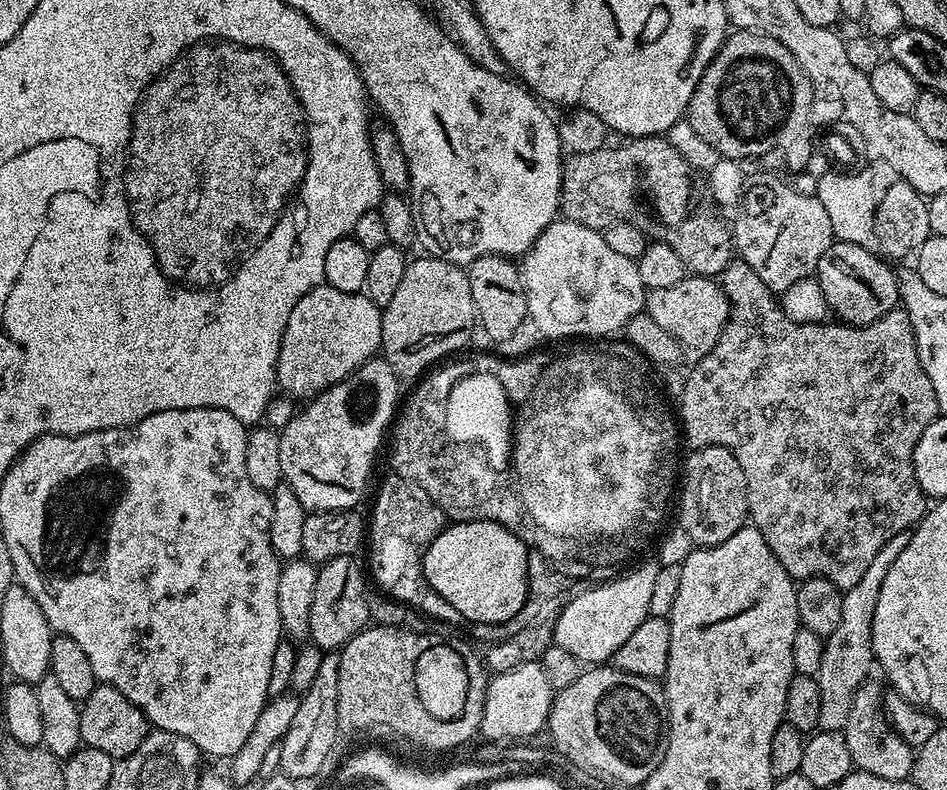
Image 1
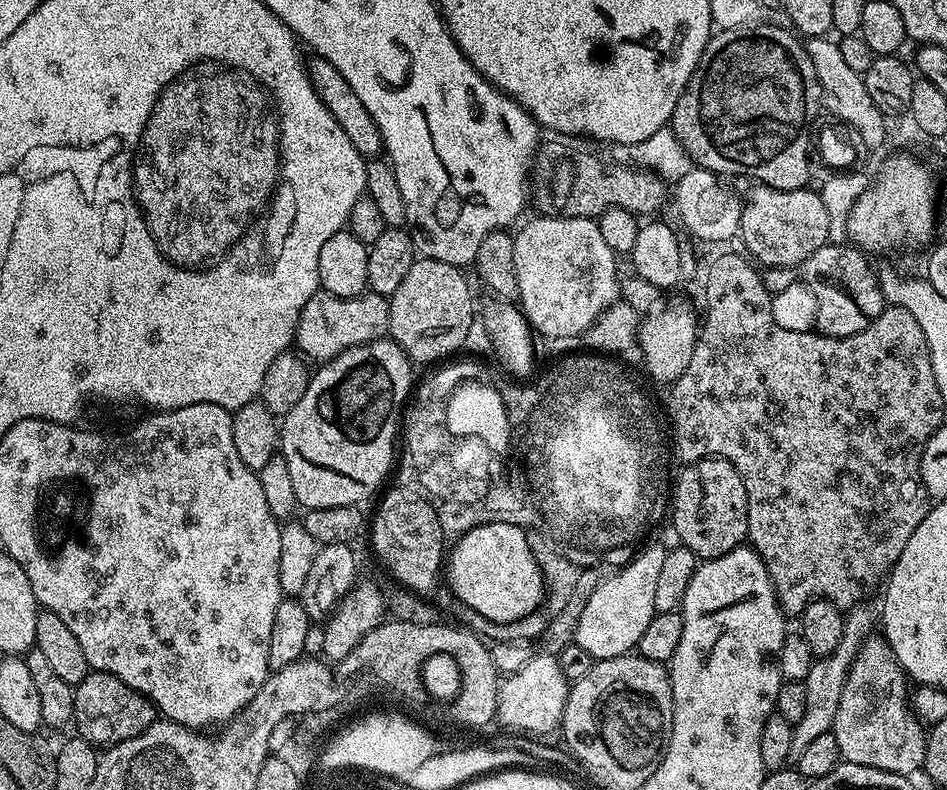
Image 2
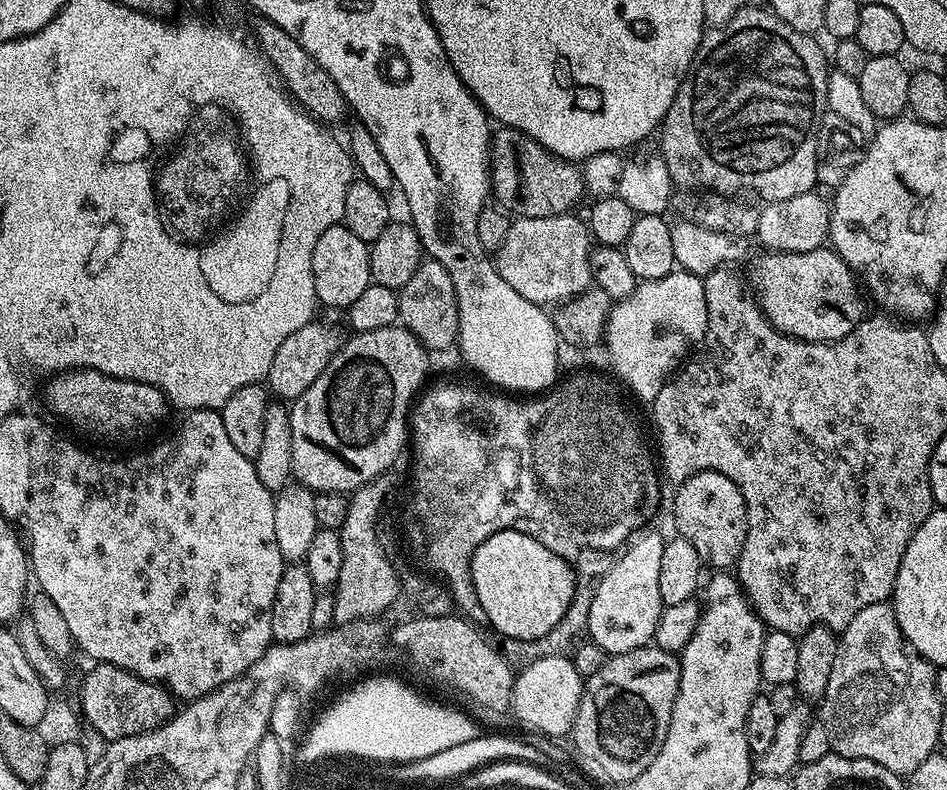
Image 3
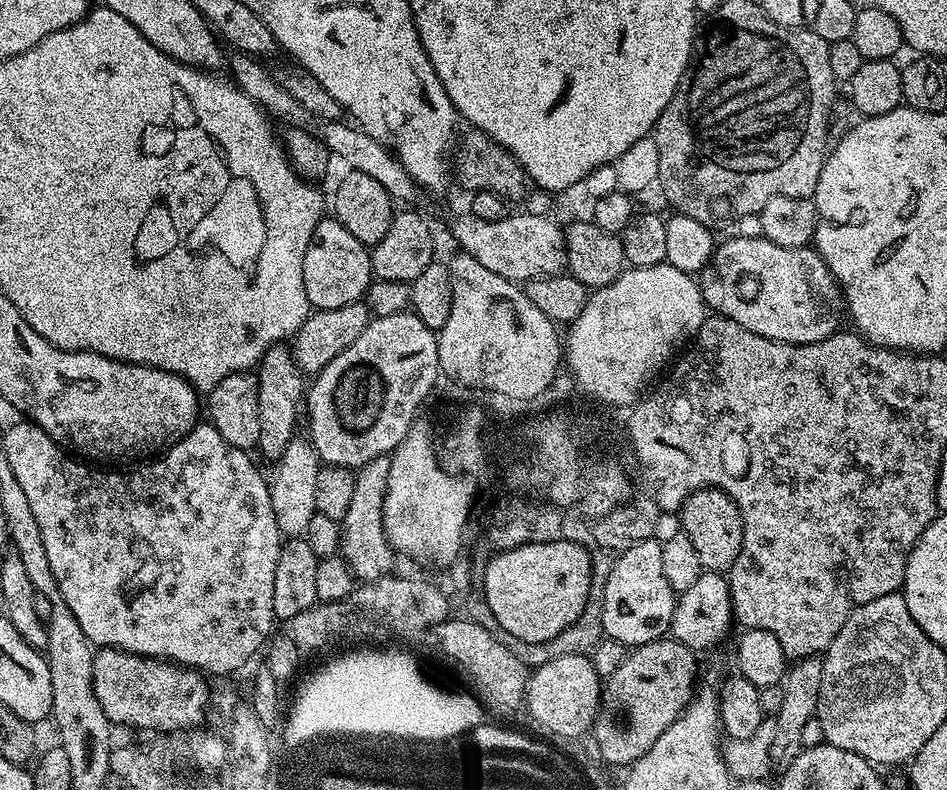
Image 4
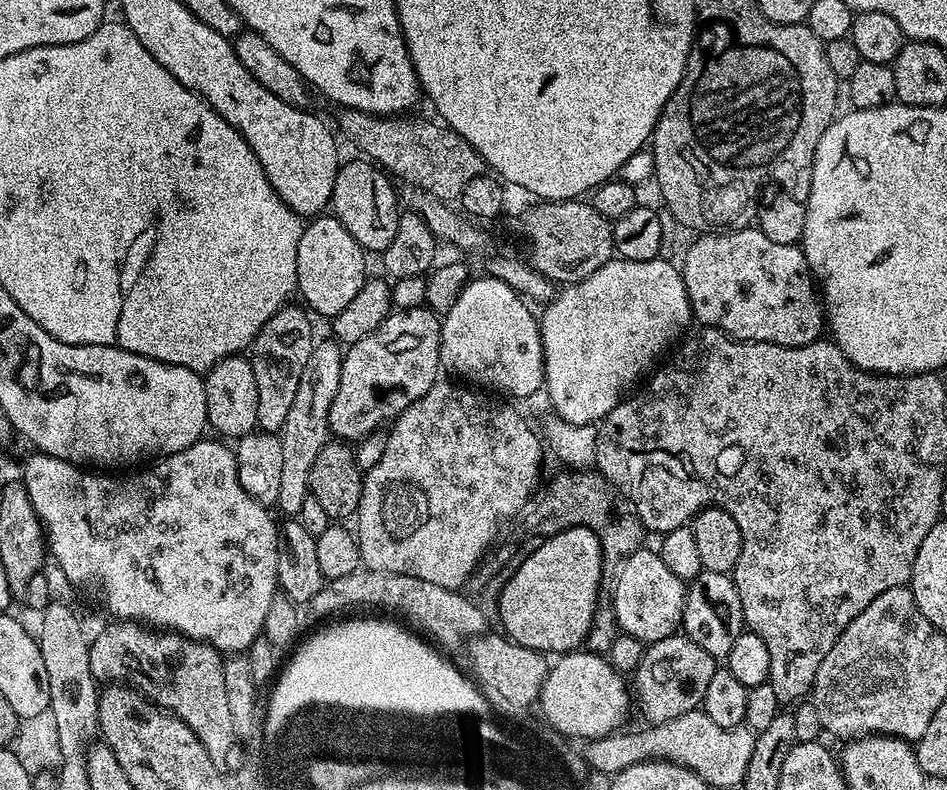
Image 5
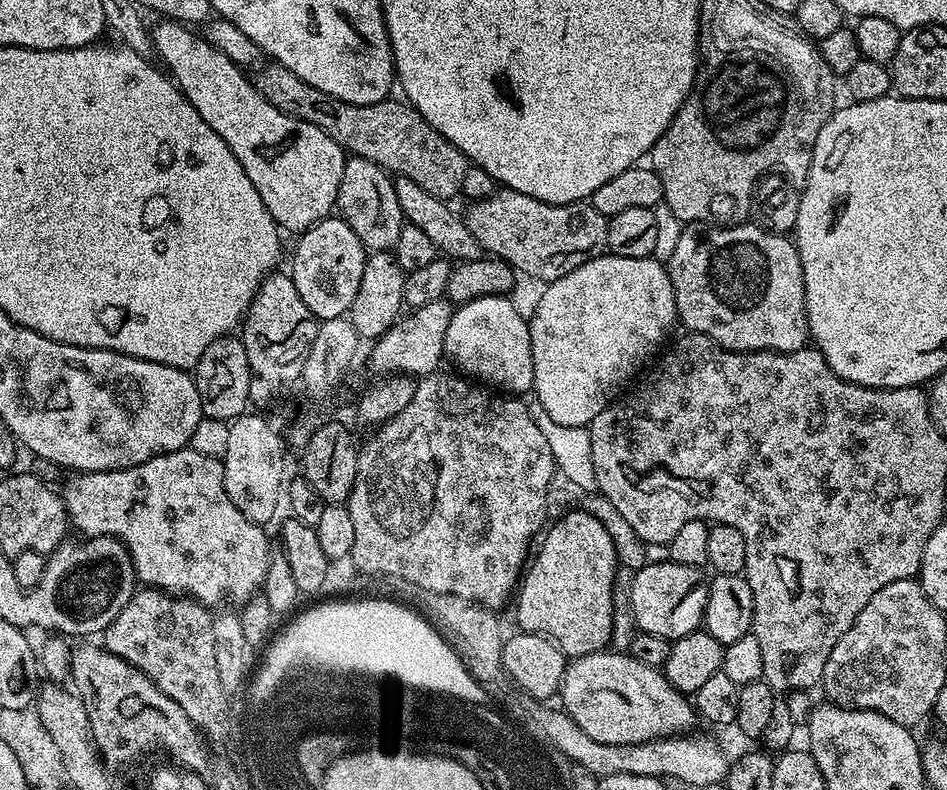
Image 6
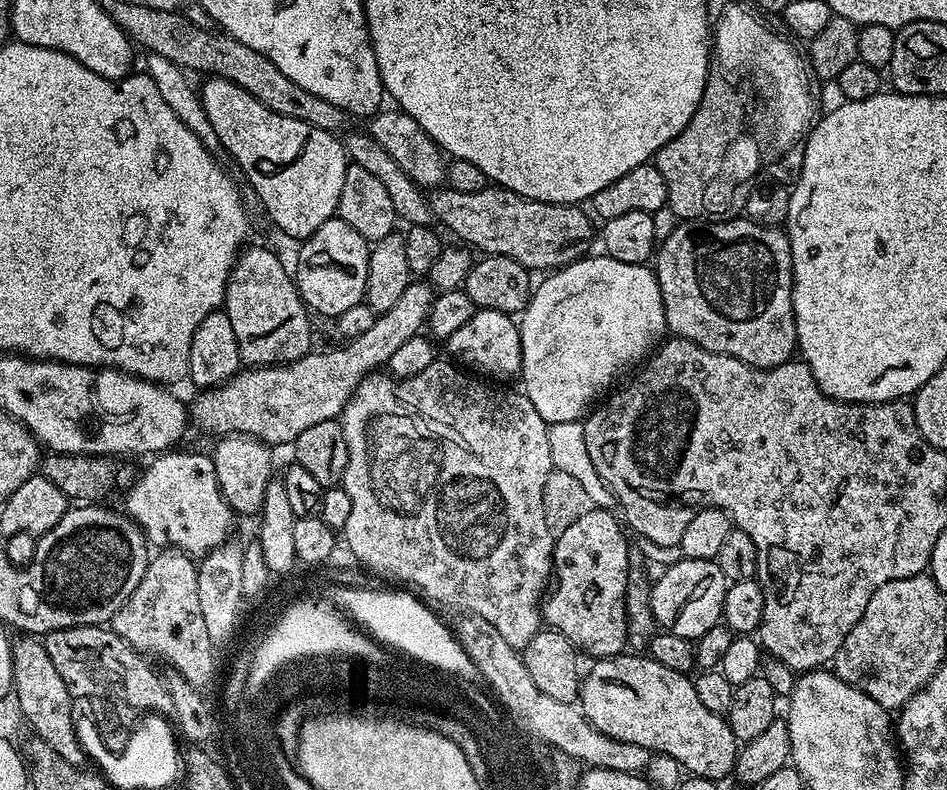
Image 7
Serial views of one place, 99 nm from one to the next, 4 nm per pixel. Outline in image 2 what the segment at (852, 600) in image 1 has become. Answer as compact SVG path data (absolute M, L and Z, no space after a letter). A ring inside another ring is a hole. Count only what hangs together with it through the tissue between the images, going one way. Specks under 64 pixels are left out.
M857 606L845 615L842 638L838 641L838 646L829 656L813 659L810 674L802 681L806 686L806 711L802 714L802 722L794 725L793 757L800 756L802 750L806 750L806 746L810 746L810 742L814 742L814 738L819 738L821 734L831 732L834 726L834 714L838 714L838 698L842 696L842 686L846 682L850 666L864 641L874 632L874 628L872 628L874 612L864 607Z

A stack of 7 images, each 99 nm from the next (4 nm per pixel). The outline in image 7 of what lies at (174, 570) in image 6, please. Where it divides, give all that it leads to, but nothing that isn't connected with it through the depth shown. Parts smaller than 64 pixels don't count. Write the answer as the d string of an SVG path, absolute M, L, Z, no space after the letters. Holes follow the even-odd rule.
M169 450L153 459L156 461L133 482L122 508L144 531L149 545L203 558L231 537L234 513L224 500L213 457L176 451L180 450Z

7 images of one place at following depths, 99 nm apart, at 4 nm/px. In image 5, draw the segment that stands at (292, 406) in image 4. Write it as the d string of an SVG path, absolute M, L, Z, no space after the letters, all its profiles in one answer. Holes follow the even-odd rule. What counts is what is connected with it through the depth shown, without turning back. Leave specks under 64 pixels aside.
M292 307L279 308L270 318L270 322L262 326L250 345L252 369L258 382L256 423L263 431L275 434L279 433L280 427L286 422L286 413L290 406L294 406L294 394L298 394L298 378L302 378L306 358L310 358L314 343L312 324L308 321L309 313L303 307Z

